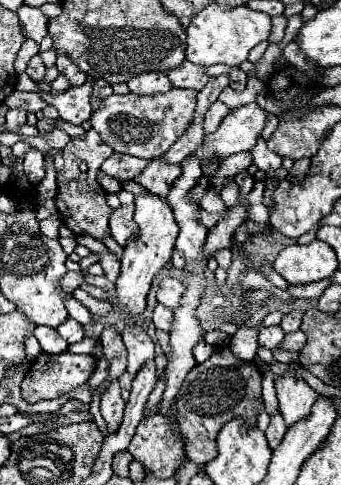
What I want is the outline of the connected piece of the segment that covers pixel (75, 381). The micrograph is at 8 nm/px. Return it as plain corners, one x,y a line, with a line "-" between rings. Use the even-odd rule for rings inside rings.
62,352
58,356
40,354
22,380
22,398
30,404
64,396
84,384
96,368
94,356

